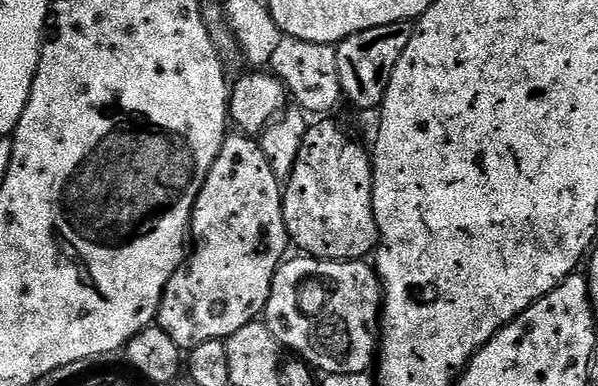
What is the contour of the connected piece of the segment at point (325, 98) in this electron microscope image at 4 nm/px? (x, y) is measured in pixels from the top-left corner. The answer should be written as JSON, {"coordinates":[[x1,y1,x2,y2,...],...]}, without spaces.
{"coordinates":[[283,36,269,68,286,87,292,101,294,98,294,103,310,115,330,115,338,102,342,101,338,54,334,45,303,42,302,39]]}

